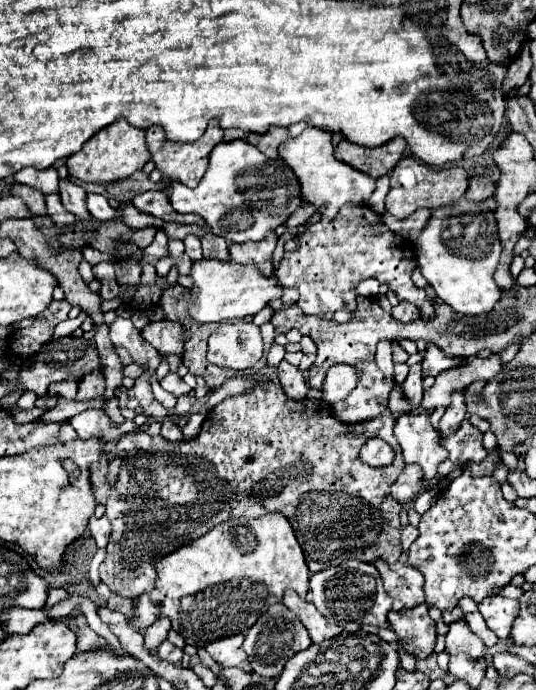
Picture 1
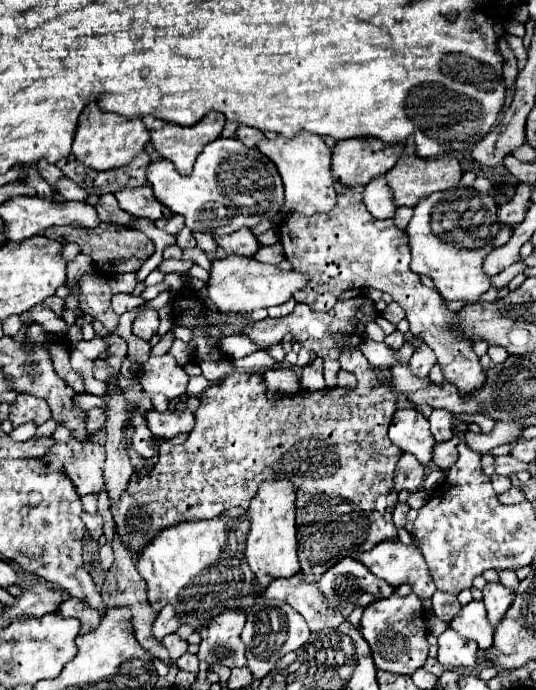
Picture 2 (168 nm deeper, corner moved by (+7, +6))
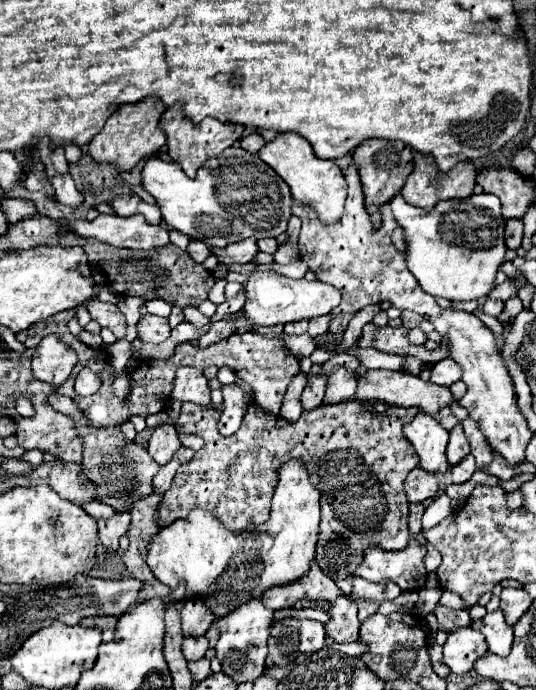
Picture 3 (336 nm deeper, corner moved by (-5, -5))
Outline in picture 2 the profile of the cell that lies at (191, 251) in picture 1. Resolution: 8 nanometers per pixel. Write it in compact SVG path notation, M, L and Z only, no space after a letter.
M184 227L178 235L176 235L176 245L180 247L180 249L186 249L186 247L196 247L196 241L194 241L194 235L192 235L192 231L188 229L188 227Z

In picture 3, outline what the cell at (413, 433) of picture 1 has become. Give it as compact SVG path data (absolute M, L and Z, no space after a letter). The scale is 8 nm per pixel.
M418 412L416 418L404 426L404 436L416 448L420 456L420 468L432 474L444 474L448 470L450 466L446 460L448 430L444 430L434 416Z

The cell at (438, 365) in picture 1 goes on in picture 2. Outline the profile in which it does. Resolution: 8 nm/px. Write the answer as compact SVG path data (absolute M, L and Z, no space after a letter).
M336 183L336 189L338 203L330 213L316 213L312 217L290 213L280 223L280 241L284 245L286 261L294 271L310 277L308 285L300 289L300 293L294 293L294 299L306 303L312 311L330 311L338 297L348 289L380 289L392 295L392 299L406 311L410 333L420 337L436 353L436 363L442 367L444 379L454 383L462 395L482 387L486 373L472 351L472 343L454 337L448 329L448 321L456 321L456 313L448 311L440 293L424 287L420 277L410 269L406 231L398 229L392 219L372 217L362 201L362 187L348 189Z

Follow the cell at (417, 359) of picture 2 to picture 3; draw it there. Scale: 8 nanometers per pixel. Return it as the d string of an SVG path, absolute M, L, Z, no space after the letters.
M446 358L440 364L434 364L432 374L430 374L430 382L438 384L438 386L450 386L452 382L458 382L462 378L462 368L452 360Z

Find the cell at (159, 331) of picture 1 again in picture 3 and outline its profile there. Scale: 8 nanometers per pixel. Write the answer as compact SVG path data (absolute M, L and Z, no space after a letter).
M146 314L140 318L138 322L138 338L142 342L150 342L150 344L160 344L170 336L170 324L168 318L160 318L154 314Z

